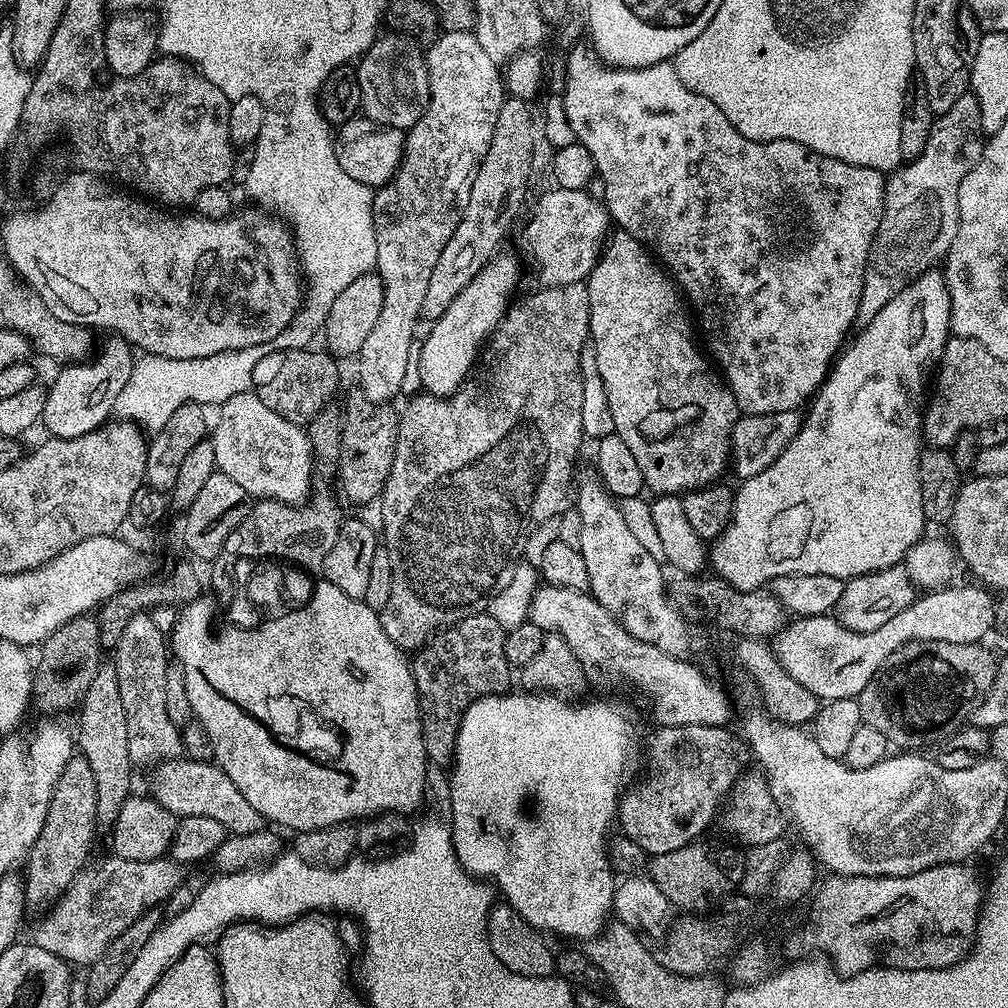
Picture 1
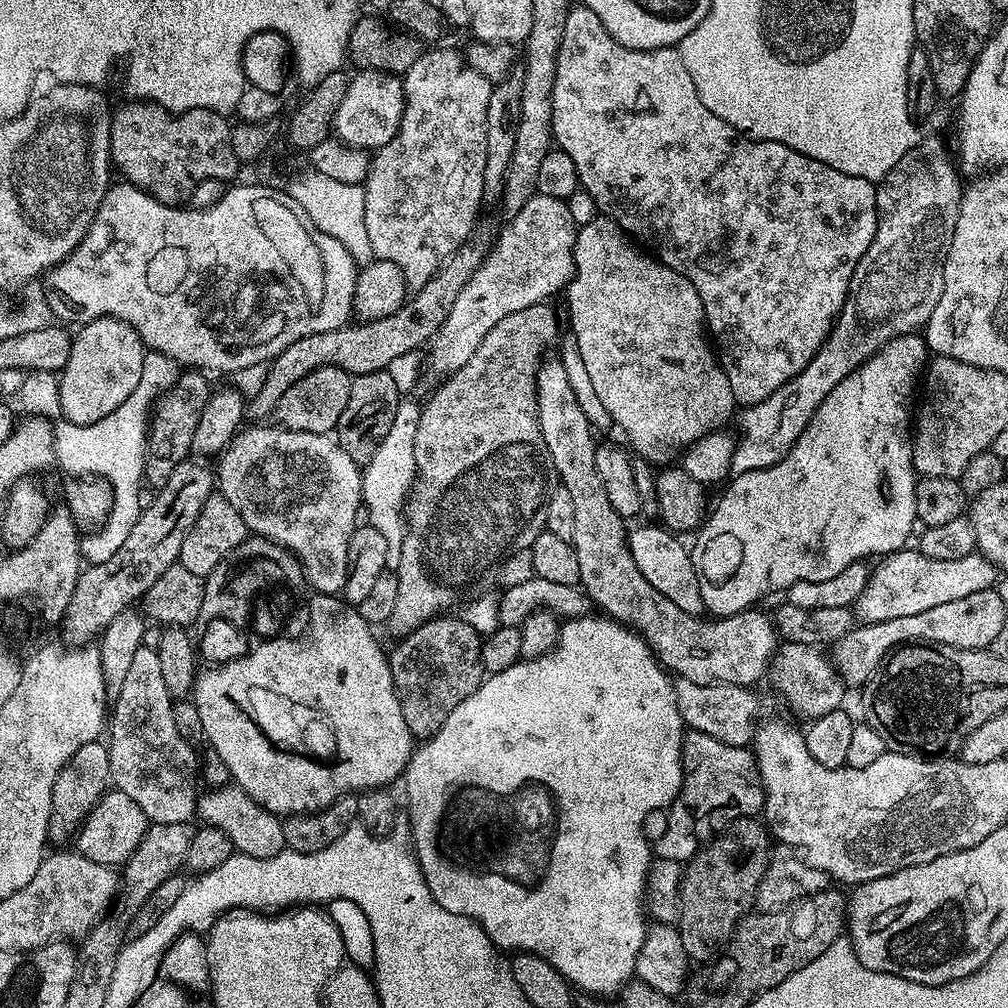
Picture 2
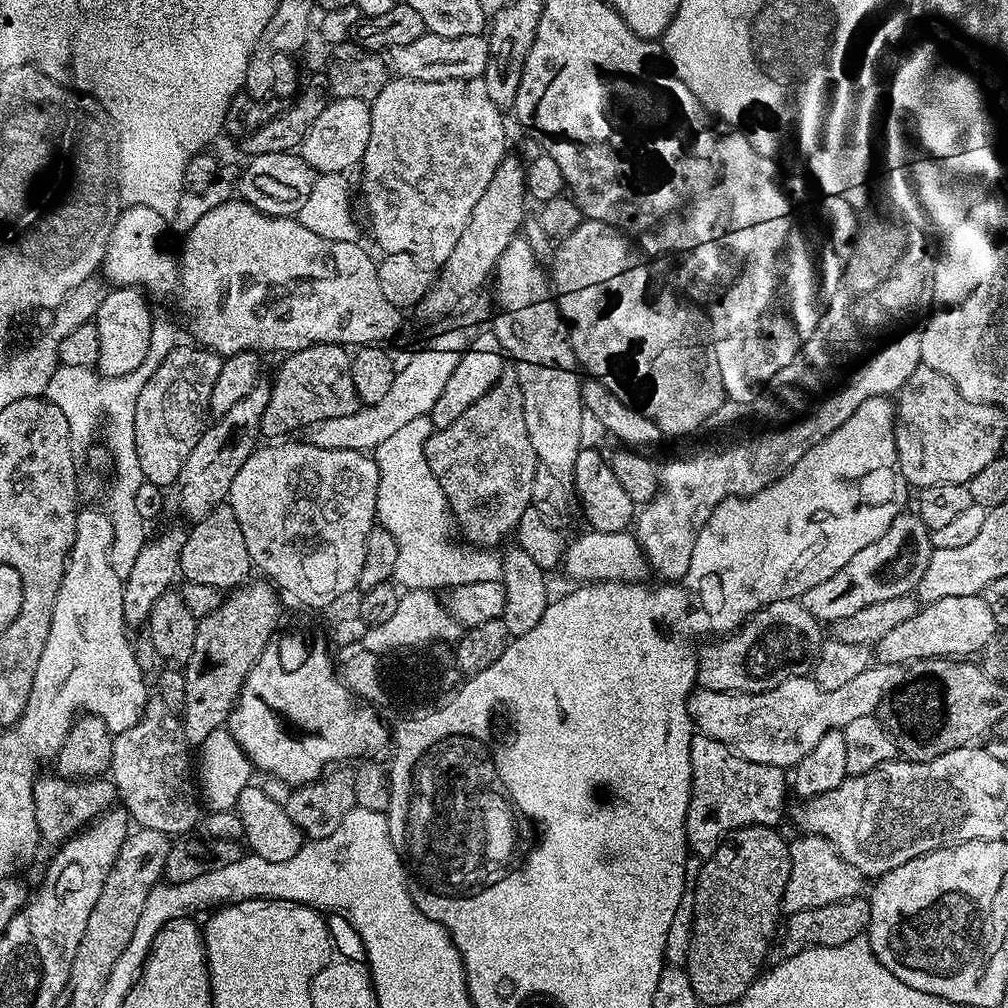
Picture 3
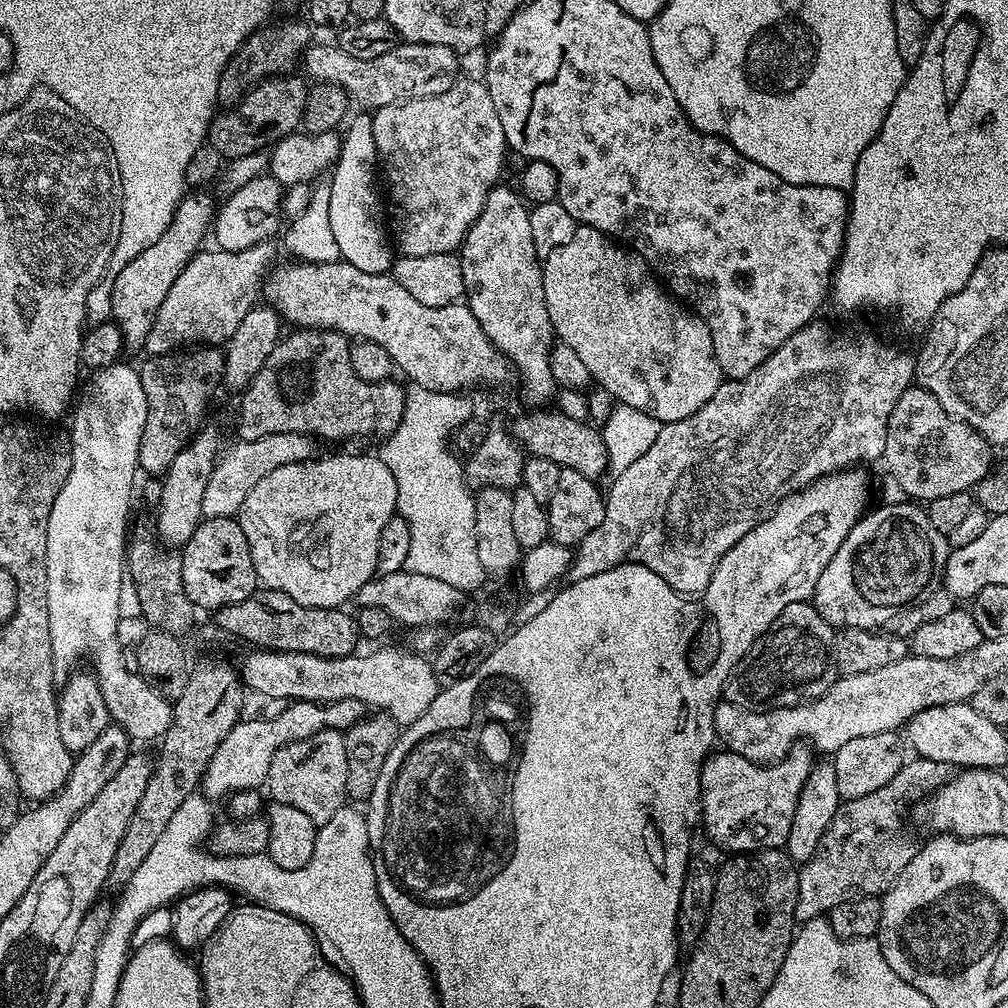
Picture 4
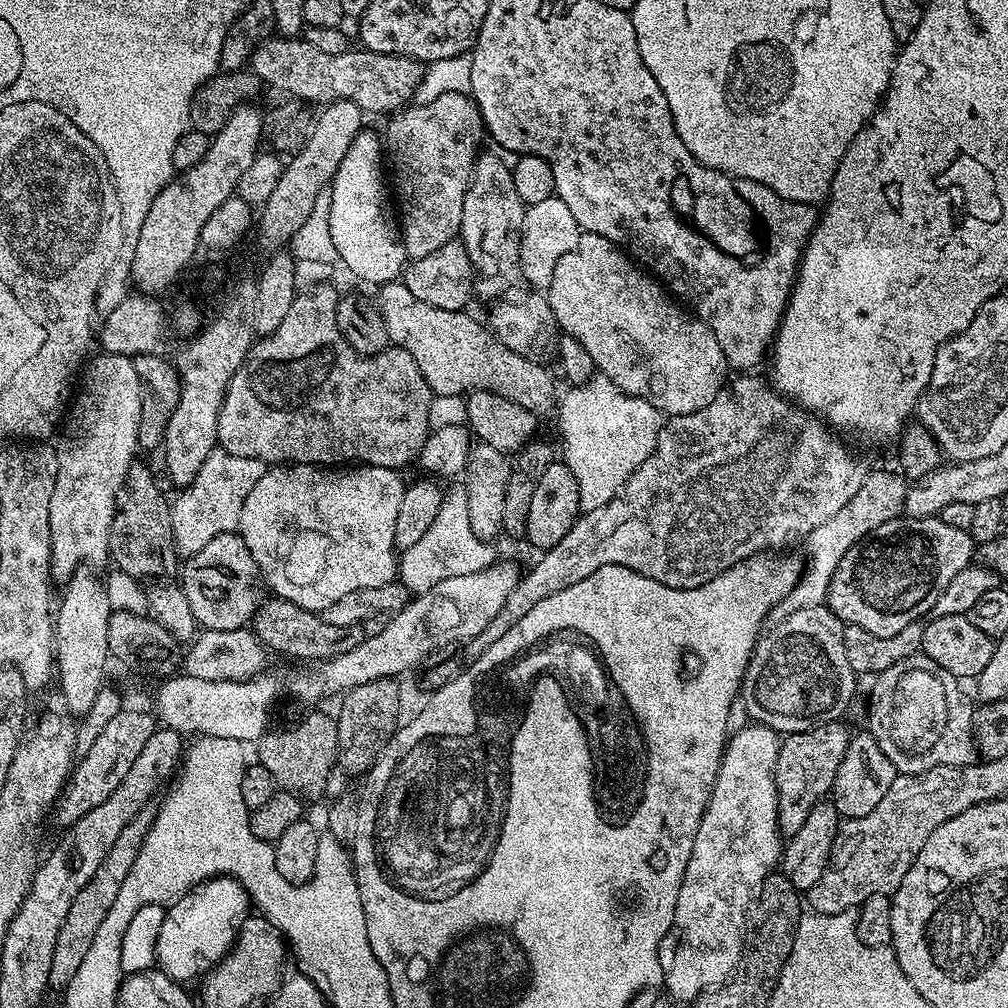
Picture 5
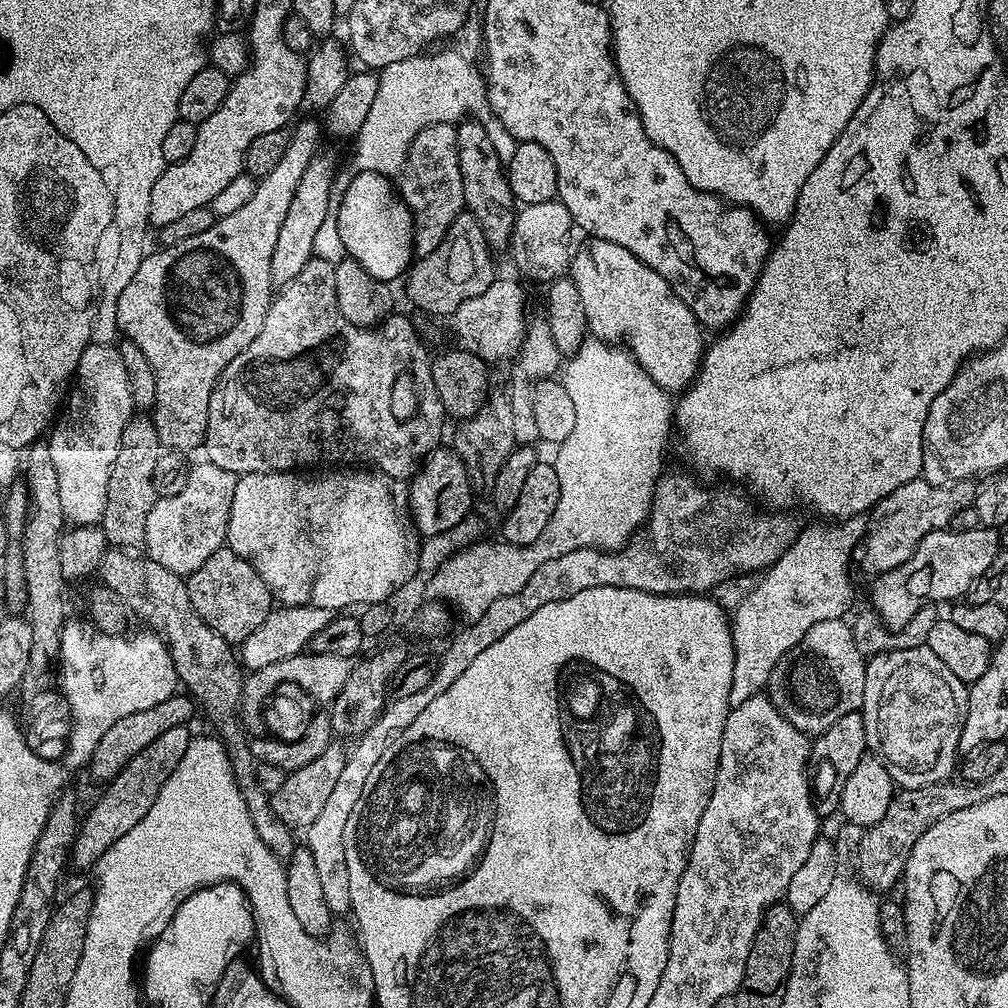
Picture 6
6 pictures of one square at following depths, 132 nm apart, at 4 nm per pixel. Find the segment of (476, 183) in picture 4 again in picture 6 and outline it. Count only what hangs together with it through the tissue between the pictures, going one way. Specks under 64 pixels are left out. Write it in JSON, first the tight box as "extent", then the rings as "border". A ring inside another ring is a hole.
{"extent":[398,124,465,257],"border":[[[431,124],[426,126],[414,138],[408,151],[408,160],[404,164],[404,171],[398,180],[398,195],[404,205],[412,212],[412,250],[417,257],[434,254],[446,238],[446,230],[458,218],[458,214],[465,211],[464,191],[462,190],[462,170],[458,166],[458,138],[456,137],[456,124]]]}

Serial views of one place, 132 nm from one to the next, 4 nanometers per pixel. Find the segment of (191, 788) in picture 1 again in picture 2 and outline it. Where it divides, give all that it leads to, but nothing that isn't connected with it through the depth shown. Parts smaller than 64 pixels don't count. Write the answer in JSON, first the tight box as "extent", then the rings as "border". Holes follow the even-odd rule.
{"extent":[196,786,285,858],"border":[[[235,786],[217,787],[205,791],[196,801],[196,810],[207,827],[217,828],[230,834],[233,849],[241,856],[250,858],[274,858],[279,852],[285,851],[284,835],[282,834],[281,817],[266,810],[250,794]]]}

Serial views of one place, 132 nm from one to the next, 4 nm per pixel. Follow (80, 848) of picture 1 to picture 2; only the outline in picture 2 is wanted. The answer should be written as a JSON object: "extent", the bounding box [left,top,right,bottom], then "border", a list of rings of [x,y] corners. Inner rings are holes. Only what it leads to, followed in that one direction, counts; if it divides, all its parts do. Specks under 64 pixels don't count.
{"extent":[48,740,111,845],"border":[[[100,740],[86,742],[86,746],[82,746],[82,750],[78,750],[78,754],[74,754],[74,758],[66,762],[66,766],[62,766],[54,782],[52,813],[48,823],[48,839],[53,845],[67,845],[64,843],[67,840],[69,843],[75,837],[90,810],[94,810],[94,806],[103,798],[104,793],[109,791],[111,779],[108,745]]]}

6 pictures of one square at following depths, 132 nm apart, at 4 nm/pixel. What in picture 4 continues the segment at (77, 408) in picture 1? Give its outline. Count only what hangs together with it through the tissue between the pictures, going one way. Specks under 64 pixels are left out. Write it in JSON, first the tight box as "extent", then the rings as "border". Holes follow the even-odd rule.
{"extent":[111,194,217,349],"border":[[[188,194],[174,210],[174,218],[170,226],[166,226],[166,234],[154,242],[154,246],[146,246],[146,250],[135,253],[120,265],[117,281],[113,288],[113,308],[111,319],[120,327],[122,344],[125,349],[144,348],[147,334],[154,323],[158,308],[166,299],[170,286],[182,274],[182,270],[201,251],[200,244],[209,235],[213,227],[213,219],[217,213],[217,201],[212,201],[204,194]]]}

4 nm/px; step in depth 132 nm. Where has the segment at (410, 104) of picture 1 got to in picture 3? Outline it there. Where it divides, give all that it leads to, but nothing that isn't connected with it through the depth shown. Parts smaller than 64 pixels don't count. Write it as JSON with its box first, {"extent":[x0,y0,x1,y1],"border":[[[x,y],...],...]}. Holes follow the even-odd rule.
{"extent":[298,98,372,174],"border":[[[362,98],[333,99],[318,114],[314,126],[306,130],[298,153],[317,174],[344,174],[363,161],[366,142],[370,142],[370,114],[372,106]]]}

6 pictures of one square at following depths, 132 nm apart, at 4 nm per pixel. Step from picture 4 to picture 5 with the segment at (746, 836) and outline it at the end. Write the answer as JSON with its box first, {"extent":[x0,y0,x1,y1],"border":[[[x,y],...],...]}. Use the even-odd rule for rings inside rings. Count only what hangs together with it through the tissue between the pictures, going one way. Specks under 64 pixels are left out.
{"extent":[776,723,850,838],"border":[[[843,723],[820,724],[805,732],[789,732],[781,739],[780,753],[776,763],[776,788],[780,791],[780,813],[778,822],[780,831],[785,837],[791,838],[802,830],[802,822],[814,810],[816,804],[821,803],[831,793],[832,783],[838,774],[838,766],[842,766],[842,758],[846,754],[846,746],[850,739],[850,732],[843,728]]]}

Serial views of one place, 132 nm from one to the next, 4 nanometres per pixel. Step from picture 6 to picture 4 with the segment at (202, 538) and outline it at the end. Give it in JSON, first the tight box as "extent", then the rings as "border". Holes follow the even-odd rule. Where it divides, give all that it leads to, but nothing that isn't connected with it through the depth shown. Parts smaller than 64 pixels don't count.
{"extent":[202,432,317,518],"border":[[[283,432],[266,434],[266,438],[237,439],[236,445],[225,451],[216,461],[216,469],[206,482],[206,494],[202,494],[202,514],[205,518],[235,517],[240,511],[246,494],[266,478],[266,474],[278,470],[278,466],[290,466],[294,462],[313,459],[317,441],[306,432]]]}

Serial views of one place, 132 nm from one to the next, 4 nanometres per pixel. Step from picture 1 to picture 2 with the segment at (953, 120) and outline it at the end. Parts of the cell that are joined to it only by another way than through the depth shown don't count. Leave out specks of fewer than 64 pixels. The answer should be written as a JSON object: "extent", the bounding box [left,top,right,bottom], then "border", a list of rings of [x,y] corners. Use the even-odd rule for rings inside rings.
{"extent":[732,135,962,474],"border":[[[925,135],[919,144],[914,145],[898,161],[898,166],[890,170],[884,179],[876,184],[876,237],[874,242],[862,254],[854,274],[850,278],[848,297],[842,310],[832,321],[828,338],[810,358],[810,362],[797,376],[790,378],[770,398],[761,404],[749,404],[739,413],[740,432],[744,437],[735,441],[732,449],[732,472],[739,474],[750,470],[762,470],[774,466],[794,446],[794,442],[806,430],[810,418],[818,406],[850,373],[861,368],[876,352],[885,348],[888,343],[899,336],[906,336],[923,329],[938,298],[942,298],[944,289],[944,263],[954,238],[954,226],[958,222],[958,210],[962,195],[961,173],[953,153],[936,136]]]}

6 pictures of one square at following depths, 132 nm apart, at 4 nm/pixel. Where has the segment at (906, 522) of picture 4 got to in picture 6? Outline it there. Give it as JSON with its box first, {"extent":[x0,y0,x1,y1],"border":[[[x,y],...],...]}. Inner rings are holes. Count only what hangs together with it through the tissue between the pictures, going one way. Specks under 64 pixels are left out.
{"extent":[871,526,1001,630],"border":[[[981,526],[979,528],[975,528],[974,530],[962,530],[961,532],[941,530],[926,534],[926,538],[922,538],[922,542],[918,542],[918,546],[914,550],[914,554],[905,562],[905,564],[898,566],[889,572],[884,572],[877,575],[875,579],[871,581],[873,582],[871,607],[879,614],[881,618],[884,619],[884,623],[887,624],[889,628],[893,630],[901,628],[906,624],[906,622],[910,622],[910,618],[914,618],[914,614],[917,612],[917,610],[925,607],[925,605],[927,605],[929,602],[936,602],[932,600],[948,600],[947,602],[956,602],[961,598],[967,597],[968,591],[970,591],[974,585],[976,585],[978,578],[982,578],[982,574],[986,574],[986,570],[990,570],[990,562],[994,562],[994,558],[1000,553],[1001,547],[1000,533],[995,528],[986,528]]]}

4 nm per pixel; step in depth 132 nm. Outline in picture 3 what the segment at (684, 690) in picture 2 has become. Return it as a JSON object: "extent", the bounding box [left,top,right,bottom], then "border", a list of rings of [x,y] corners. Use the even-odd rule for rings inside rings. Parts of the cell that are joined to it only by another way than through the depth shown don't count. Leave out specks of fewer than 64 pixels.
{"extent":[688,662,905,770],"border":[[[876,662],[866,670],[862,670],[862,674],[846,682],[846,686],[838,686],[838,690],[826,690],[808,676],[786,678],[786,682],[774,686],[769,692],[723,692],[697,687],[688,697],[688,712],[692,716],[693,725],[703,735],[722,742],[731,752],[736,752],[750,762],[769,764],[788,770],[802,758],[806,758],[810,750],[814,750],[814,745],[822,738],[822,734],[835,728],[843,730],[847,724],[854,722],[854,718],[873,715],[879,709],[884,697],[891,695],[903,683],[905,676],[901,665]]]}

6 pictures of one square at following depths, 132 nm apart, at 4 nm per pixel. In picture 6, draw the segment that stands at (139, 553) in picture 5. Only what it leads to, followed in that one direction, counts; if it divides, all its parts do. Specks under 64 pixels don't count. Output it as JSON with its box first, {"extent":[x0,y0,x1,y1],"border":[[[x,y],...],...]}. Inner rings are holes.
{"extent":[99,415,162,550],"border":[[[133,415],[126,430],[122,430],[118,458],[114,458],[114,466],[110,470],[110,486],[106,486],[106,510],[99,522],[109,545],[125,550],[143,545],[146,518],[158,499],[154,486],[154,466],[158,466],[162,445],[158,438],[155,419],[148,417],[147,420],[144,416],[147,415]]]}

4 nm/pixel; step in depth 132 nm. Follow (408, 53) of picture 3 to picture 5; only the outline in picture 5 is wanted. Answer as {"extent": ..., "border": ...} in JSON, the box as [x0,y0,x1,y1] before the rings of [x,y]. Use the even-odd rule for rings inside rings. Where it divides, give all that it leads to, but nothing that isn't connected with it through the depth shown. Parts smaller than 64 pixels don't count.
{"extent":[250,38,422,114],"border":[[[269,38],[252,51],[250,70],[267,87],[269,84],[272,88],[281,88],[282,91],[288,92],[284,94],[300,102],[313,100],[318,104],[317,106],[324,106],[334,100],[352,100],[364,114],[370,114],[370,112],[392,114],[403,109],[416,95],[416,88],[420,84],[422,75],[421,61],[411,60],[408,56],[359,51],[349,50],[342,54],[326,54],[310,46],[306,38]]]}

